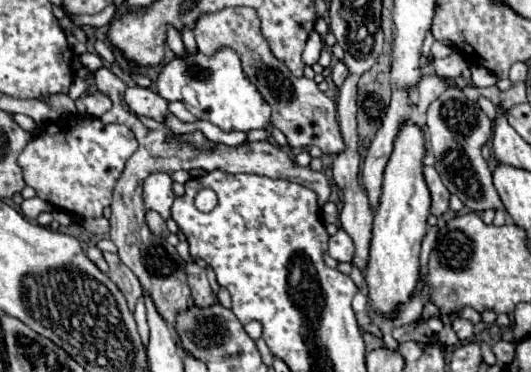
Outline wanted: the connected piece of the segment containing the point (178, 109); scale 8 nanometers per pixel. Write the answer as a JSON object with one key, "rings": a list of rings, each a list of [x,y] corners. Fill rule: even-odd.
{"rings":[[[171,102],[169,104],[169,110],[171,110],[171,114],[175,114],[181,122],[197,122],[197,118],[185,108],[185,104],[181,104],[181,102]]]}

